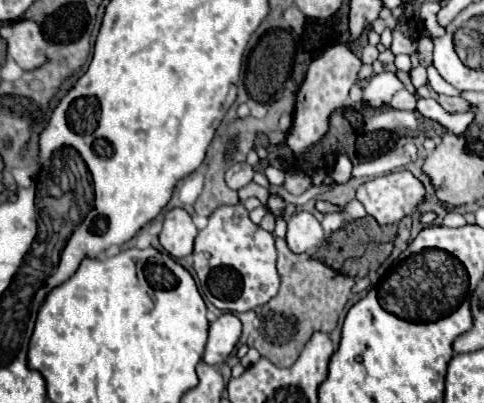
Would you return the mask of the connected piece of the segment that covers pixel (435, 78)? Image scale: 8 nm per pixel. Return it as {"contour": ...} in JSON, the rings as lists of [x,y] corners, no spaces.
{"contour":[[[433,66],[427,68],[427,76],[429,76],[431,88],[433,88],[437,94],[447,94],[447,96],[457,96],[457,94],[459,94],[451,84],[447,84],[447,82],[439,76],[439,72],[437,72]]]}

